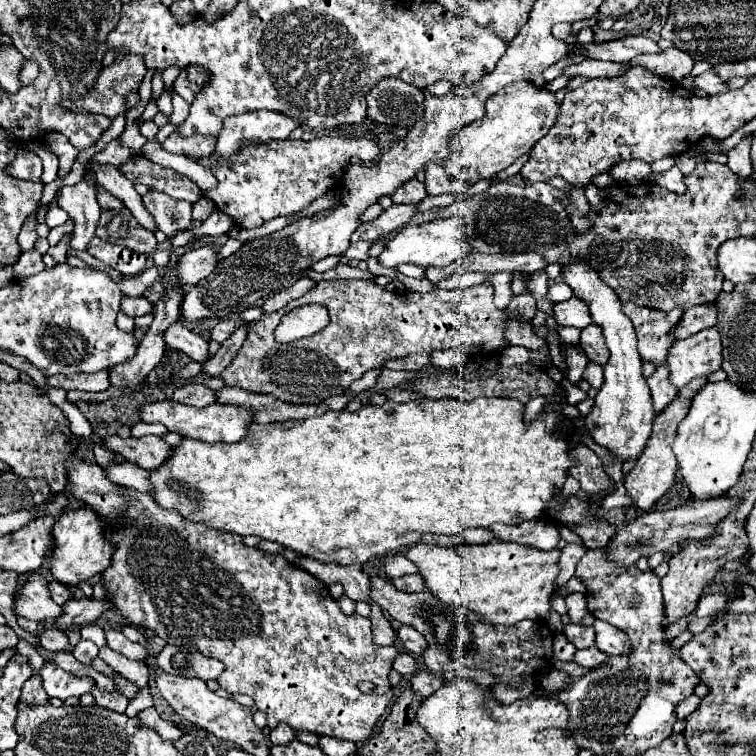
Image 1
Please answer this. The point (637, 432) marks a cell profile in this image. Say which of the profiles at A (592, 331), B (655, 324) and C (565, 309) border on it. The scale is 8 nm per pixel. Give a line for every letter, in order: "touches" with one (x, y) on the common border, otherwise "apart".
A: touches (605, 341)
B: touches (634, 330)
C: touches (587, 304)

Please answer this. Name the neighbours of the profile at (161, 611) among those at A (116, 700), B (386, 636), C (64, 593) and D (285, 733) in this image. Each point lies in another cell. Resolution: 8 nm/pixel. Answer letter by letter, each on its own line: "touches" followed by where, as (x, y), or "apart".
A: apart
B: touches (372, 636)
C: apart
D: touches (286, 725)

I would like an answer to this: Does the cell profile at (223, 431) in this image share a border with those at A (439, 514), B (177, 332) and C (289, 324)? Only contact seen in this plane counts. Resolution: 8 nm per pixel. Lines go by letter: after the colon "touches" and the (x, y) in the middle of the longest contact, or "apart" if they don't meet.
A: touches (219, 441)
B: apart
C: apart

